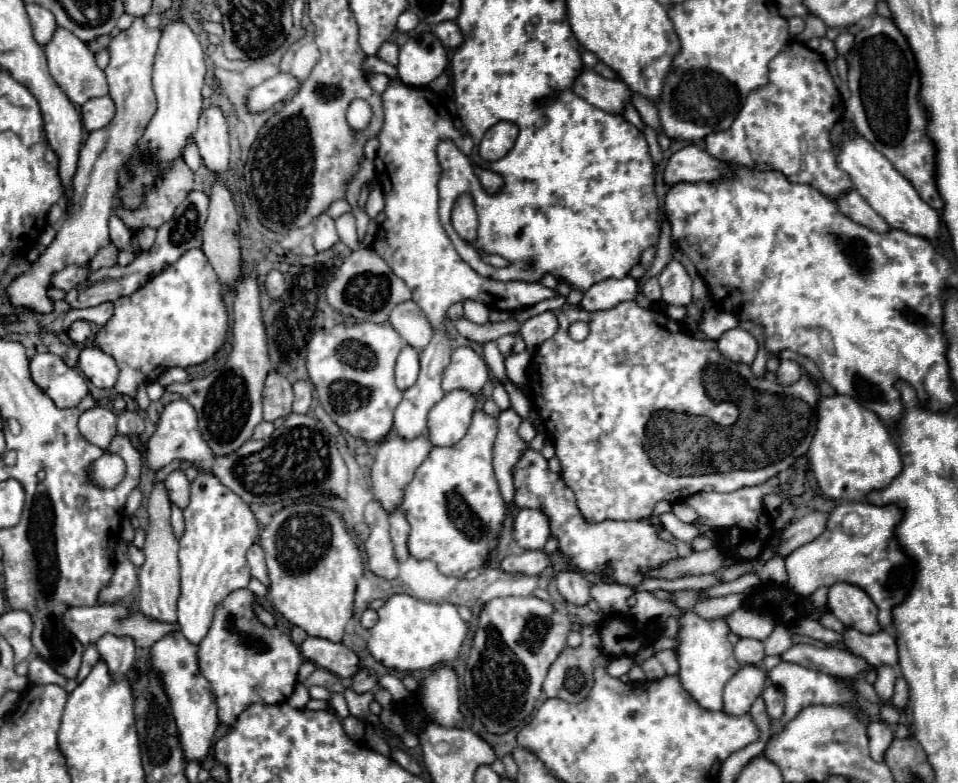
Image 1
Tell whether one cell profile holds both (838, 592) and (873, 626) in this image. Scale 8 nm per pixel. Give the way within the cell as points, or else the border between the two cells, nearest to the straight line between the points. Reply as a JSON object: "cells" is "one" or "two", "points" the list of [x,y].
{"cells":"one","points":[[858,616],[867,618]]}

